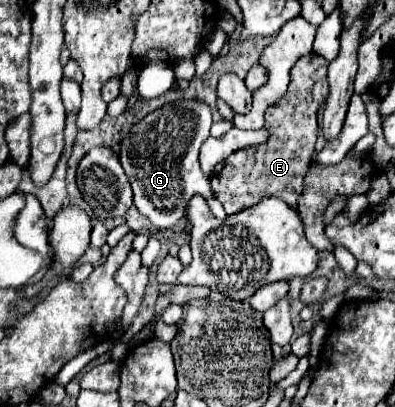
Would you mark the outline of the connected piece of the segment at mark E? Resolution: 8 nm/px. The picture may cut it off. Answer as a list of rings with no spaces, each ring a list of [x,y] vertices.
[[[308,53],[308,55],[300,57],[300,61],[292,67],[292,81],[288,85],[286,95],[266,113],[266,131],[270,133],[268,141],[250,147],[250,161],[220,163],[220,167],[216,169],[216,175],[214,175],[216,181],[212,181],[212,191],[228,215],[248,209],[248,207],[256,205],[258,201],[262,201],[264,197],[278,197],[278,199],[286,201],[286,205],[290,205],[294,209],[298,207],[298,199],[304,191],[304,177],[312,165],[314,143],[318,137],[318,119],[316,117],[328,97],[328,77],[326,75],[328,75],[328,61],[324,57],[320,57],[316,53]]]

